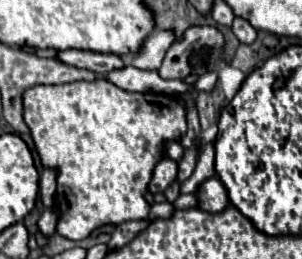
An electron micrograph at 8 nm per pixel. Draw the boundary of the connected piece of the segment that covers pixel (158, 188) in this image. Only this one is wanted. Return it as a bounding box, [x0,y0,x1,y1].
[148,157,178,193]

